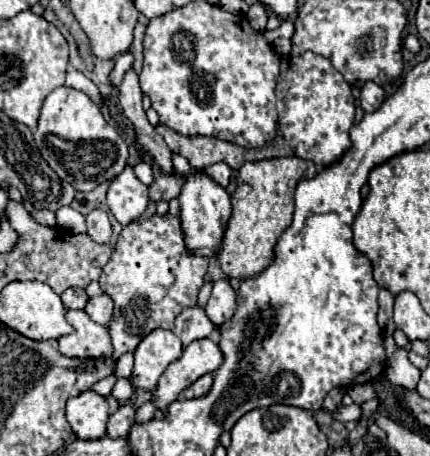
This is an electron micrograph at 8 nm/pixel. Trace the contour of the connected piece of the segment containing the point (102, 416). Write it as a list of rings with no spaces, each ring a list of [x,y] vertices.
[[[82,392],[66,402],[66,420],[82,440],[98,440],[106,434],[108,402],[96,392]]]

